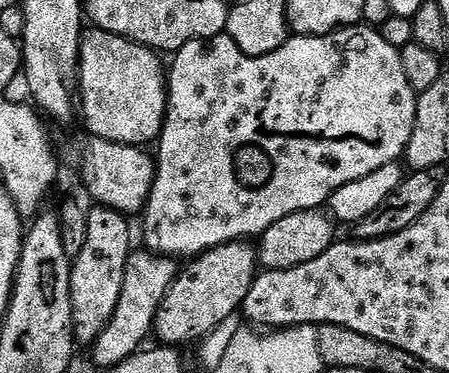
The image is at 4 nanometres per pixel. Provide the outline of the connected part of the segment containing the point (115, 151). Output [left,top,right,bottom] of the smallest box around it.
[61,136,156,216]

